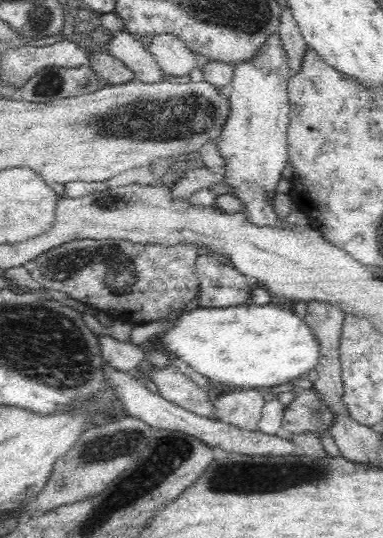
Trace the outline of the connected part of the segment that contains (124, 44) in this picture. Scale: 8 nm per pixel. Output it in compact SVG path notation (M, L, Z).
M123 30L113 33L113 35L114 37L107 46L111 57L124 62L135 73L137 81L151 84L163 80L162 68L144 48L139 37L136 40L129 31Z

